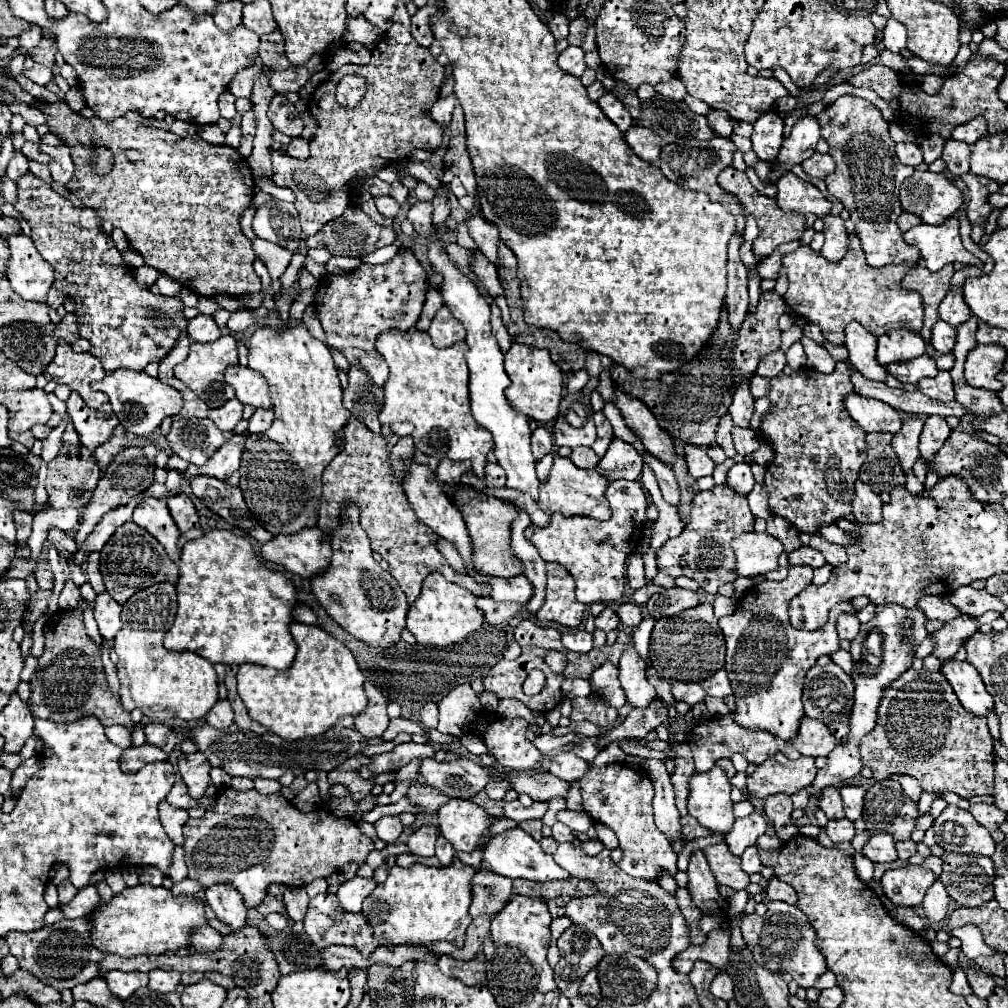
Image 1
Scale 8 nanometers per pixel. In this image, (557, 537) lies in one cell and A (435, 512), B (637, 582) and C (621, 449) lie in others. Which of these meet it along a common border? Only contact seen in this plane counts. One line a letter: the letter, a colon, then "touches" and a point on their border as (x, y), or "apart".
A: apart
B: touches (626, 568)
C: touches (625, 479)

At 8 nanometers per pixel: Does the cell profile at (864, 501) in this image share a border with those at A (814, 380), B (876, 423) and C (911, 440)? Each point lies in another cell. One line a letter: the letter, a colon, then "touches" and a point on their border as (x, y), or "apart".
A: touches (853, 496)
B: apart
C: apart

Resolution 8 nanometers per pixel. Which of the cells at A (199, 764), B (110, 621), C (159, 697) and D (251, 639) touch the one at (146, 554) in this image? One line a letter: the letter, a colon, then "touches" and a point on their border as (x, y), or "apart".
A: apart
B: touches (113, 598)
C: touches (149, 586)
D: touches (178, 573)

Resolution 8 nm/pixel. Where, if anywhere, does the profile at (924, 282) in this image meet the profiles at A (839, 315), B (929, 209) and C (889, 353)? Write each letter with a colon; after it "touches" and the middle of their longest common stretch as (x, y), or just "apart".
A: touches (917, 293)
B: apart
C: touches (922, 337)

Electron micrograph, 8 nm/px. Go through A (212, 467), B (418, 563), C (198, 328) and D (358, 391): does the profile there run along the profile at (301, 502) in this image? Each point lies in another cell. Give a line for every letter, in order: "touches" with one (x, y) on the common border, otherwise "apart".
A: touches (242, 452)
B: touches (321, 486)
C: apart
D: touches (345, 406)

